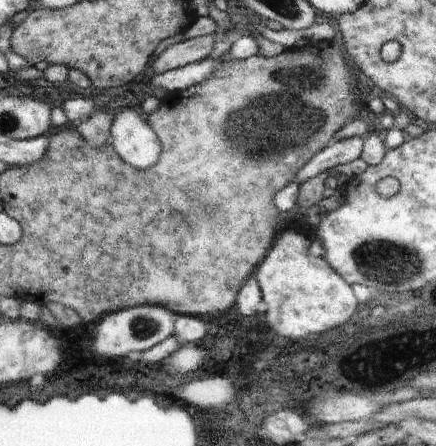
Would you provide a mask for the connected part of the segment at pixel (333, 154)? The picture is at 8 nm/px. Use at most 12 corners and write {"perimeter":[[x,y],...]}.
{"perimeter":[[362,135],[326,146],[299,169],[305,182],[322,171],[360,158]]}

